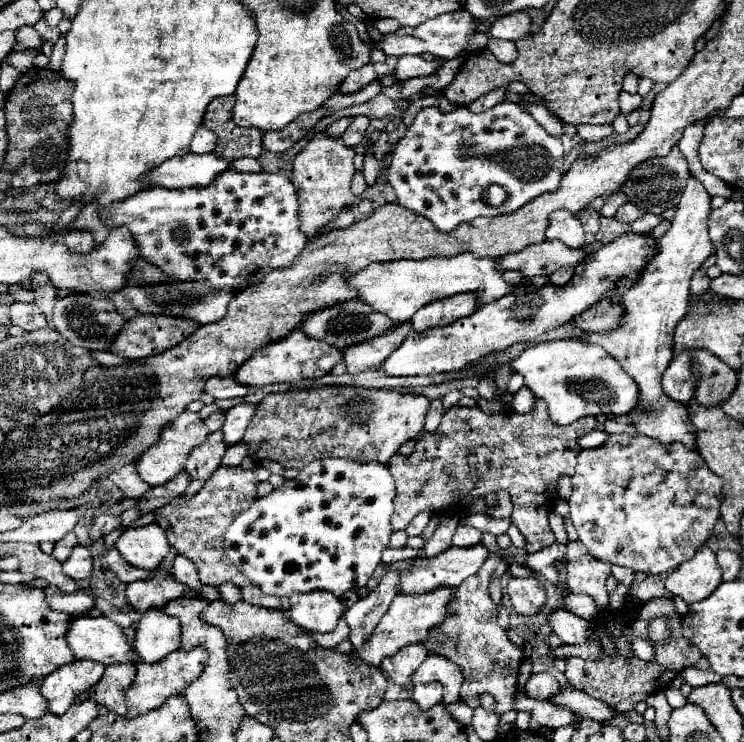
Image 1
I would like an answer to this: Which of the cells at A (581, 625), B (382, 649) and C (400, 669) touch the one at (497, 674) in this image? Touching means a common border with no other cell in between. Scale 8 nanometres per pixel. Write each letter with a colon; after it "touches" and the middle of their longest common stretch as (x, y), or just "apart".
A: apart
B: touches (443, 618)
C: touches (424, 647)

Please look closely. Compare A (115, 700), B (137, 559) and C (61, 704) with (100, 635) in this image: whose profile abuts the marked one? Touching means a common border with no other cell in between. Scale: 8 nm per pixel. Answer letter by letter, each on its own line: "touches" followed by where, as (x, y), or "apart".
A: touches (121, 663)
B: apart
C: touches (93, 661)

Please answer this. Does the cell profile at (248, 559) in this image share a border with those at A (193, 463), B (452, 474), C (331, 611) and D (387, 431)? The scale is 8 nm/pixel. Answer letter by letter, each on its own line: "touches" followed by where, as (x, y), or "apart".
A: apart
B: touches (393, 497)
C: touches (317, 590)
D: touches (344, 457)

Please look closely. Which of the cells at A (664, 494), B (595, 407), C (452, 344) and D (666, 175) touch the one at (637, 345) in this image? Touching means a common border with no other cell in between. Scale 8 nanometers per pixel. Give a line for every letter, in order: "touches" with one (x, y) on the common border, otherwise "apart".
A: touches (669, 443)
B: touches (618, 362)
C: touches (649, 262)
D: touches (682, 191)

